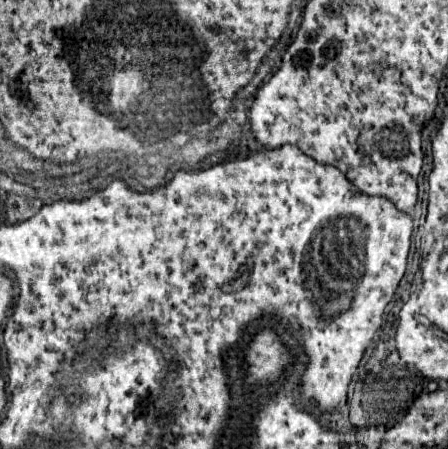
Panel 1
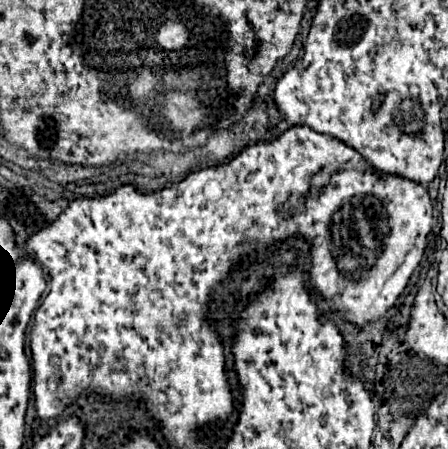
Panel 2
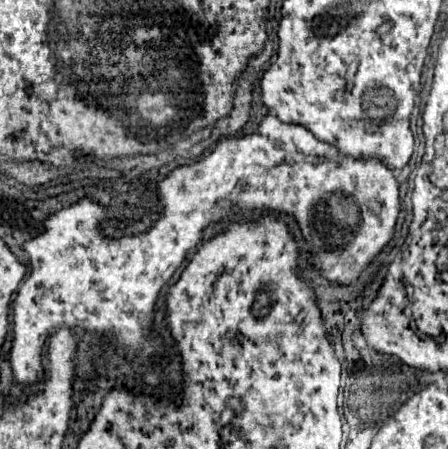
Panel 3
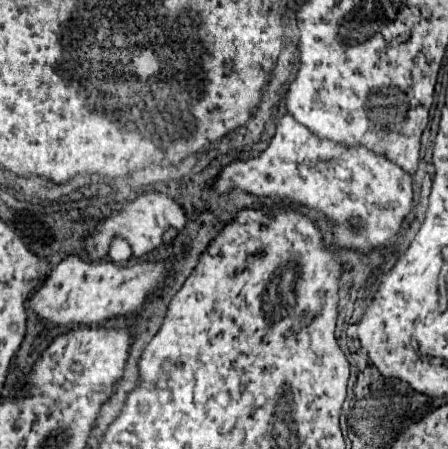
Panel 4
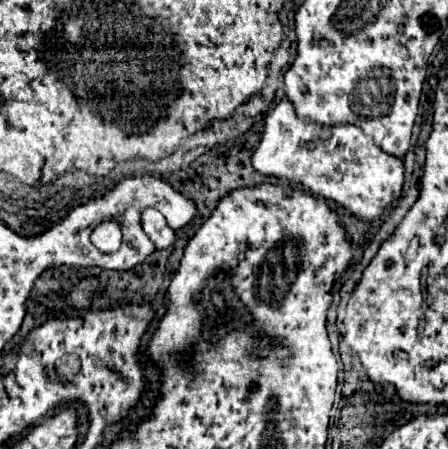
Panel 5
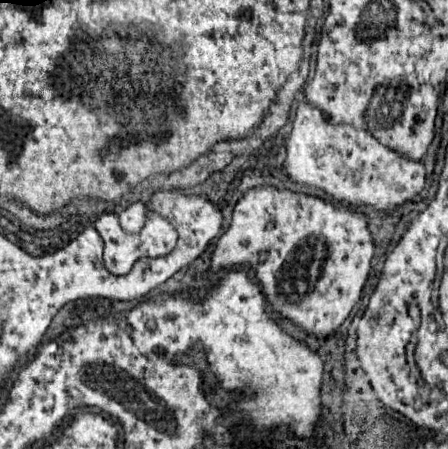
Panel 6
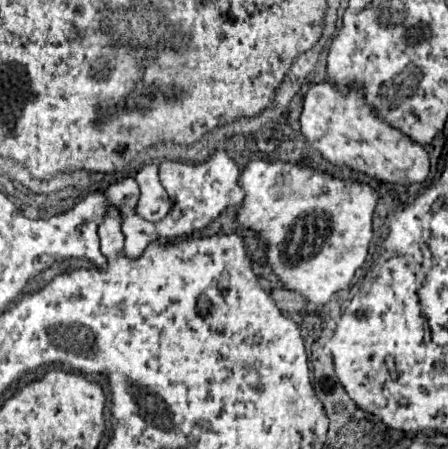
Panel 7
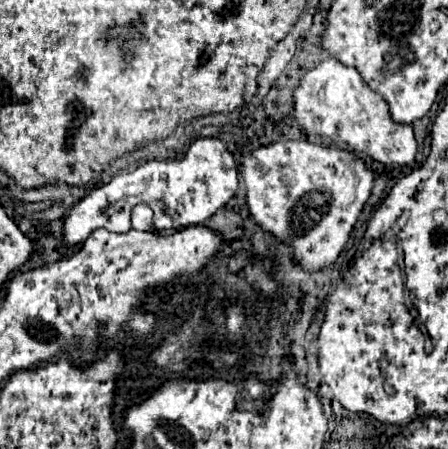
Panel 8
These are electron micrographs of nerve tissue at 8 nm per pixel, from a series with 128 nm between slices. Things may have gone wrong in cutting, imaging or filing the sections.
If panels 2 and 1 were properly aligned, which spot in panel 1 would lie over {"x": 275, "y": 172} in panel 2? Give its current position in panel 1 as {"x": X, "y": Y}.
{"x": 257, "y": 183}

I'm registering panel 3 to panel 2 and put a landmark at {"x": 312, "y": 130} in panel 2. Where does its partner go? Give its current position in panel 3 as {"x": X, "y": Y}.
{"x": 284, "y": 128}

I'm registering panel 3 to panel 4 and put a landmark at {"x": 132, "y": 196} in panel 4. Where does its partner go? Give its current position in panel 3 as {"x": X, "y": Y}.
{"x": 121, "y": 184}

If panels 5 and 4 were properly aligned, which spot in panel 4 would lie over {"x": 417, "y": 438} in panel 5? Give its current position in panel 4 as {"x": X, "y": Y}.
{"x": 427, "y": 442}

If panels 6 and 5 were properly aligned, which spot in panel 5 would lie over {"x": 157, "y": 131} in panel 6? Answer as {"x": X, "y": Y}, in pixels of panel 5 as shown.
{"x": 144, "y": 109}

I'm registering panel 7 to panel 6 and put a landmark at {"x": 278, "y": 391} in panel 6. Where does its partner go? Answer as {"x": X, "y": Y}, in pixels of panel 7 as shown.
{"x": 260, "y": 375}

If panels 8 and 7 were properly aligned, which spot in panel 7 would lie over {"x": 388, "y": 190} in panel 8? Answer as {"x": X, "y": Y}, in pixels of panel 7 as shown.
{"x": 400, "y": 203}

